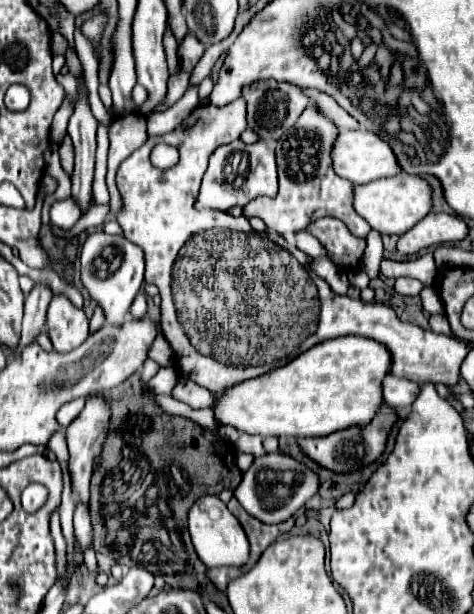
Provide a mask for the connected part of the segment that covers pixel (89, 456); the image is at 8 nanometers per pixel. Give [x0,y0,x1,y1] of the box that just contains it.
[66,398,110,504]

